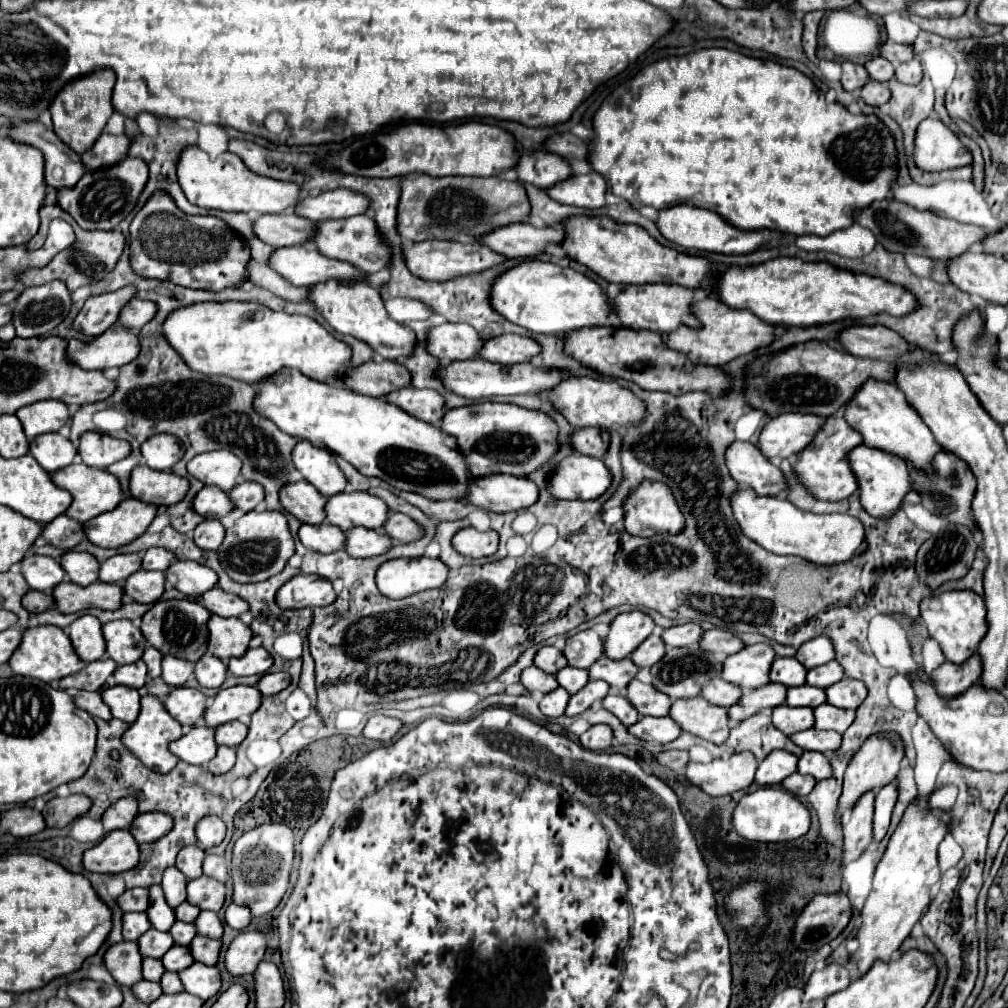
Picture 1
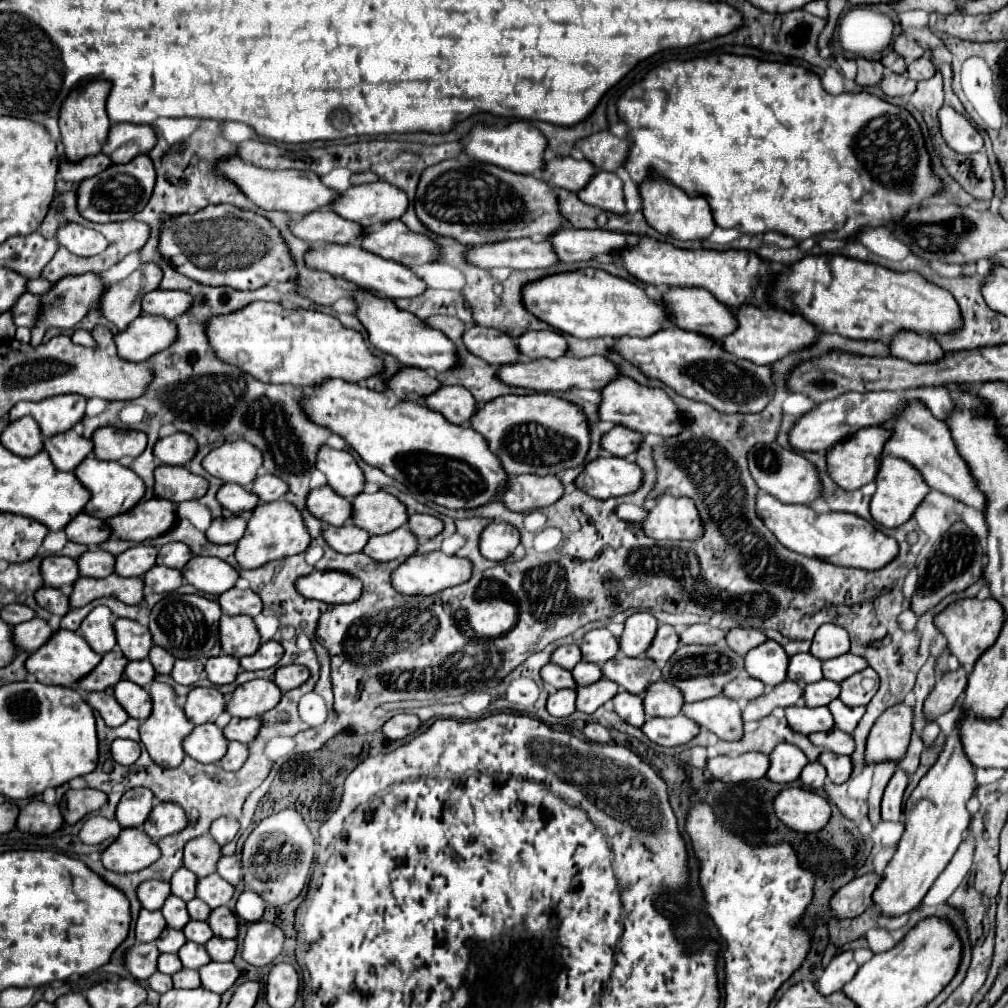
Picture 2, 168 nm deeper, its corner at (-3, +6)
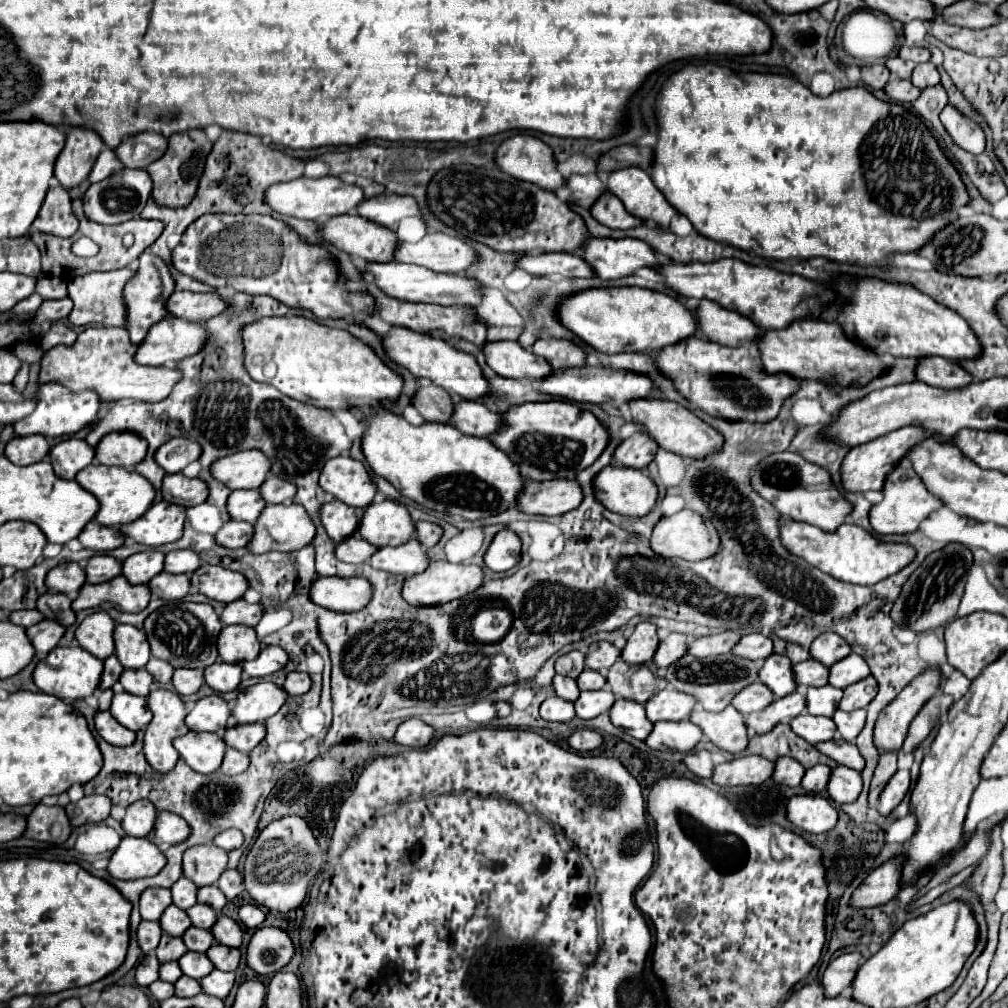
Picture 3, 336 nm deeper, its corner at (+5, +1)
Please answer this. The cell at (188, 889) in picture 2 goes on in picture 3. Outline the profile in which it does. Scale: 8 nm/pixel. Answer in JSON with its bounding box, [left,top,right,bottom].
[171,876,197,910]

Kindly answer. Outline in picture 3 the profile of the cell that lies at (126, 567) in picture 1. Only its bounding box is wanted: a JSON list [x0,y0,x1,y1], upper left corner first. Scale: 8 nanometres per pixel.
[123,550,165,584]

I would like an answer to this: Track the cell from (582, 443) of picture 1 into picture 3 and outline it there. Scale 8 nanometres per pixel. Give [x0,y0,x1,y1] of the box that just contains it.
[613,434,657,468]

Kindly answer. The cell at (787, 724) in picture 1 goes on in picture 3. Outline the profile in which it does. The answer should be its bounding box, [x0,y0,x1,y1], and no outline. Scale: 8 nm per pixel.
[789,714,835,744]

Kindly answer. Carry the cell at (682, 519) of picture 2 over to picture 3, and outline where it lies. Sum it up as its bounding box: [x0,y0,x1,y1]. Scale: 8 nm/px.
[651,510,719,560]

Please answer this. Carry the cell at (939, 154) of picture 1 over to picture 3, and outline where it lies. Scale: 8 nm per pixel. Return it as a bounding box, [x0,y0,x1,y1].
[939,106,985,154]

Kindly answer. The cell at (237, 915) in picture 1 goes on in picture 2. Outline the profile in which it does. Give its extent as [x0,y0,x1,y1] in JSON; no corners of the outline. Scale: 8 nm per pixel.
[235,889,265,923]

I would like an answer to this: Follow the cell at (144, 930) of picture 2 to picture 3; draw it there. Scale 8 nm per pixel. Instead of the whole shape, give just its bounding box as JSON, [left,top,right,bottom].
[137,920,163,954]

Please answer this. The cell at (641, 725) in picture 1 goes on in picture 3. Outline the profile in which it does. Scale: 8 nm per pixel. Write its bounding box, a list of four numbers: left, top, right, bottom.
[645,720,703,752]

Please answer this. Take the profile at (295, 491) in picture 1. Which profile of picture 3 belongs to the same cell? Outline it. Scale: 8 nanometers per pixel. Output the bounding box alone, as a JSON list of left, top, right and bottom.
[319,500,359,542]

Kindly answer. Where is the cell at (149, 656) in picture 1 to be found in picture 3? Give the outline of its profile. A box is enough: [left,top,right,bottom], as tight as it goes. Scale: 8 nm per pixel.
[145,658,173,684]

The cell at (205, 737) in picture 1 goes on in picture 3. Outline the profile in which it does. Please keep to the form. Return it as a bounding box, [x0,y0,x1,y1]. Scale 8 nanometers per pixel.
[173,732,225,774]

